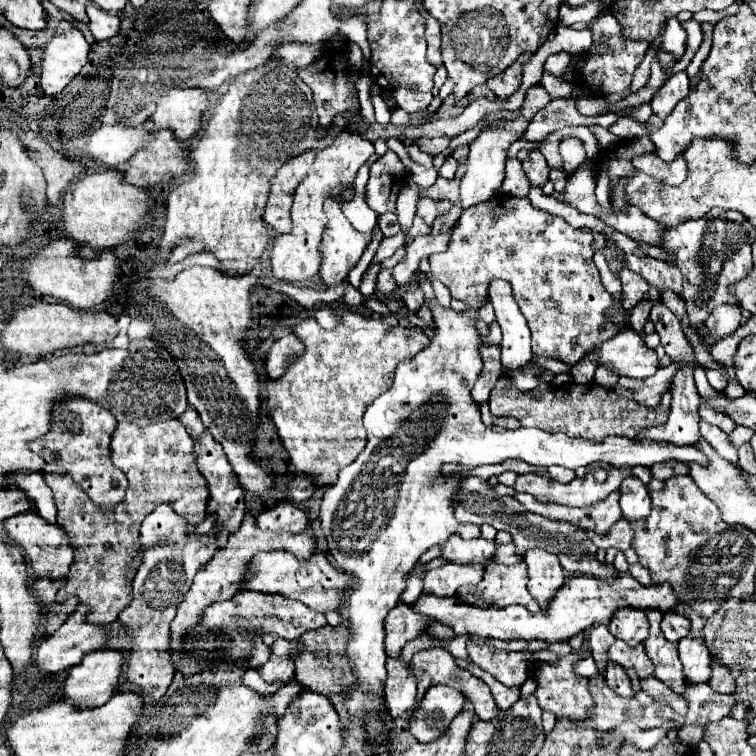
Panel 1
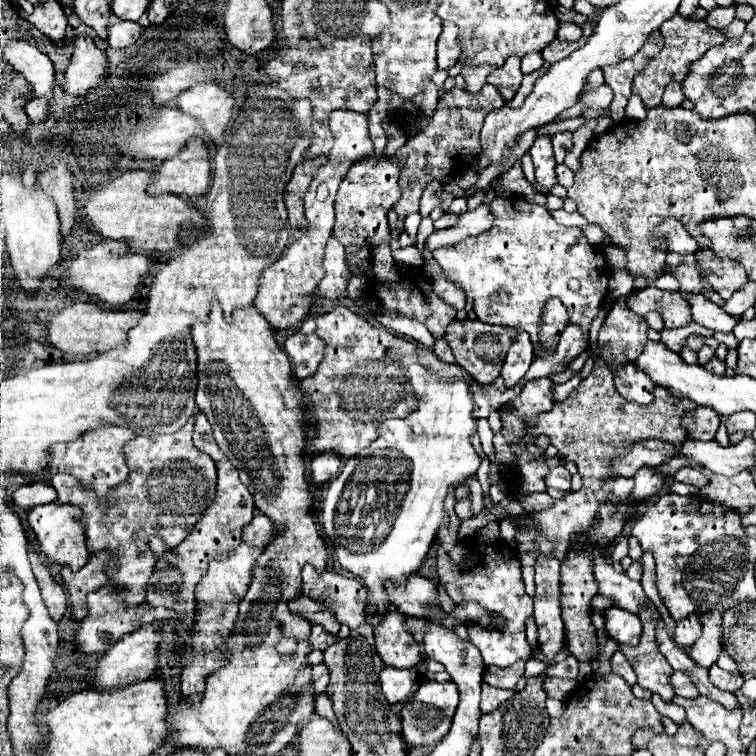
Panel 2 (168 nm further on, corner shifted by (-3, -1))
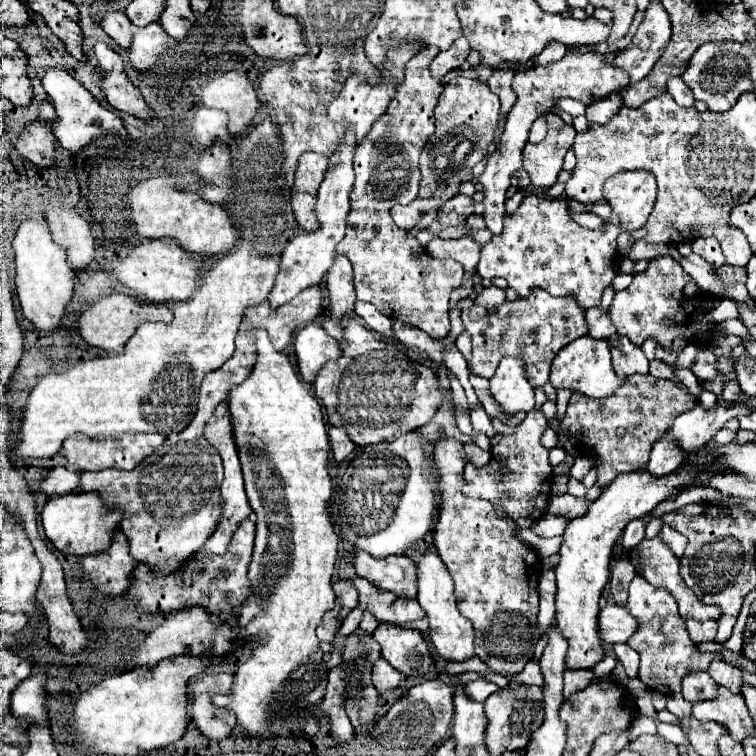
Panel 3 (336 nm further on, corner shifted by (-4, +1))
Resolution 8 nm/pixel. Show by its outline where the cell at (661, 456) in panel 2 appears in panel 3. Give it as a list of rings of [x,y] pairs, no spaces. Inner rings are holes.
[[[717,402],[717,406],[711,412],[703,410],[701,406],[695,406],[693,410],[677,416],[667,434],[685,454],[691,454],[705,446],[729,418],[749,412],[751,410],[747,410],[745,406],[733,402]]]

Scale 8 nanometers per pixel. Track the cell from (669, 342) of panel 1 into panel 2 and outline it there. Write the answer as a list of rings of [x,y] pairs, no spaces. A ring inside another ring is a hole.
[[[698,406],[692,414],[686,414],[682,418],[682,426],[696,440],[714,440],[720,426],[720,416],[708,406]]]

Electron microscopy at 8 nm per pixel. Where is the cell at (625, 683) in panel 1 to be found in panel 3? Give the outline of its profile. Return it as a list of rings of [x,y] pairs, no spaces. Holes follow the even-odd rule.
[[[615,644],[613,650],[615,650],[617,660],[623,664],[627,676],[629,678],[635,678],[637,676],[637,670],[639,670],[639,654],[633,648],[629,648],[627,644]]]

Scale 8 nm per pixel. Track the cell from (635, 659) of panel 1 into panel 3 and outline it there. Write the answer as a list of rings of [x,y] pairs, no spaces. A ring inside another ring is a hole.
[[[637,574],[629,584],[627,608],[639,620],[639,630],[627,644],[641,656],[639,680],[647,688],[671,696],[681,692],[681,678],[685,674],[709,668],[709,662],[715,658],[715,654],[701,654],[697,650],[697,646],[687,636],[683,618],[677,612],[677,602],[667,590],[655,590],[653,586],[649,586],[649,582],[645,582],[645,578]]]

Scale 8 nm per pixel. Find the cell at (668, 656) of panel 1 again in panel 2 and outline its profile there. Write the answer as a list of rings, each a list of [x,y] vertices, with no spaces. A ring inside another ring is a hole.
[[[674,672],[670,682],[672,682],[674,690],[676,690],[676,696],[684,696],[684,698],[696,698],[696,696],[700,696],[698,690],[696,690],[696,686],[692,684],[692,680],[684,672]]]

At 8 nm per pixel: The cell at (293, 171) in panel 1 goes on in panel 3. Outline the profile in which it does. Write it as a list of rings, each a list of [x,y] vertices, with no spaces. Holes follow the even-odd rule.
[[[305,152],[299,158],[295,182],[291,186],[291,208],[303,232],[313,232],[317,228],[317,216],[313,206],[327,166],[329,160],[317,152]]]

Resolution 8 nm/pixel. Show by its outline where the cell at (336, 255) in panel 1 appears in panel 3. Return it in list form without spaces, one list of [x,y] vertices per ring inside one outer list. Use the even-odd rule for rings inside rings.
[[[343,254],[335,256],[335,262],[327,272],[327,290],[329,290],[331,318],[341,320],[345,316],[351,316],[355,304],[353,270],[351,262]]]

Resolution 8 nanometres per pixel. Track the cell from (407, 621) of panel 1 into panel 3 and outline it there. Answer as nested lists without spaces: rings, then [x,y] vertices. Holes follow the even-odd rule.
[[[381,624],[373,632],[373,638],[381,646],[381,656],[401,674],[425,674],[433,662],[429,648],[417,630]]]

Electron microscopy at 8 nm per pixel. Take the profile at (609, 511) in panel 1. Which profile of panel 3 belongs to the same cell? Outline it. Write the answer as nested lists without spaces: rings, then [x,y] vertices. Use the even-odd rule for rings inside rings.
[[[637,378],[637,382],[625,382],[613,396],[589,398],[581,392],[573,392],[563,418],[555,416],[549,420],[553,432],[567,432],[587,456],[595,460],[595,466],[605,466],[605,480],[597,480],[595,486],[601,490],[609,486],[619,474],[637,472],[649,462],[651,446],[665,434],[673,424],[673,418],[693,410],[697,406],[697,396],[681,388],[673,380],[663,378]]]

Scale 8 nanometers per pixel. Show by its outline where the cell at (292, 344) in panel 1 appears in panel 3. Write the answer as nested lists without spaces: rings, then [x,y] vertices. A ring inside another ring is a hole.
[[[319,324],[299,328],[293,336],[293,346],[297,354],[299,374],[305,382],[313,382],[327,360],[341,356],[337,340],[331,338]]]

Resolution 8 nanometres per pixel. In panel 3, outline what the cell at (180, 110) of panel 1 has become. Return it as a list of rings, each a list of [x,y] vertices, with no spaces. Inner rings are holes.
[[[227,72],[201,88],[199,102],[207,108],[219,108],[229,114],[229,132],[241,134],[257,114],[261,102],[243,72]]]

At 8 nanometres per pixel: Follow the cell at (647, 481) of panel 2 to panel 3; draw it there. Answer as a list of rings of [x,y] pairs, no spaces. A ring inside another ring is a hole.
[[[663,436],[661,440],[657,440],[653,444],[649,464],[647,464],[647,472],[655,478],[669,476],[679,468],[681,462],[683,462],[681,450],[677,450],[677,446],[673,446],[673,442],[669,442],[669,438]]]

